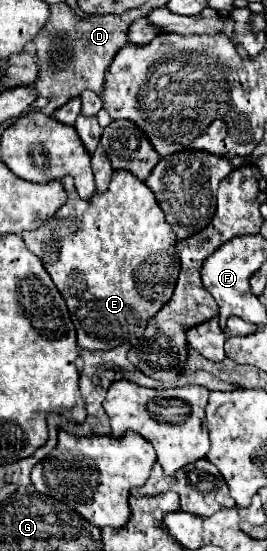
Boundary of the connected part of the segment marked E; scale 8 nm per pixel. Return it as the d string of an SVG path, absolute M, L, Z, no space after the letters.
M114 172L110 188L104 194L94 194L90 200L76 196L72 176L64 176L62 184L68 194L66 204L38 230L22 232L22 238L26 248L42 260L52 282L64 296L78 332L78 346L84 350L112 350L140 338L148 320L170 300L180 270L174 248L176 234L164 220L164 212L156 204L152 190L130 172Z

